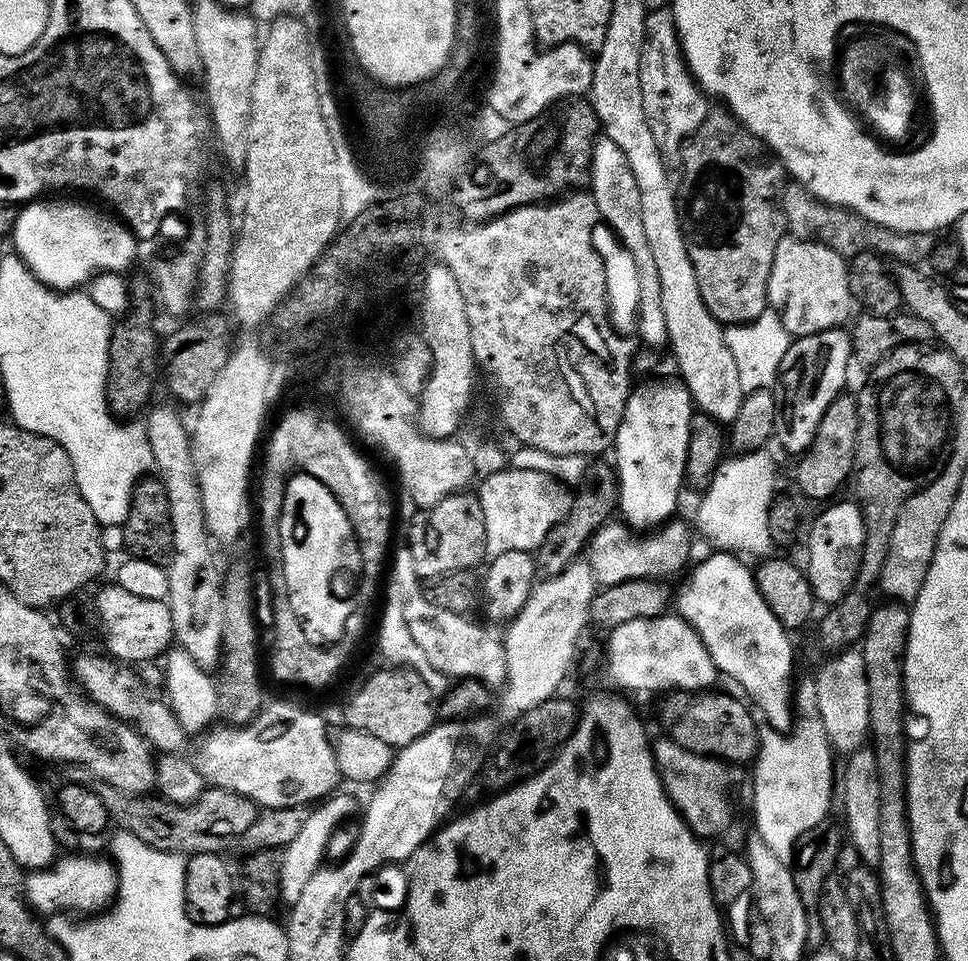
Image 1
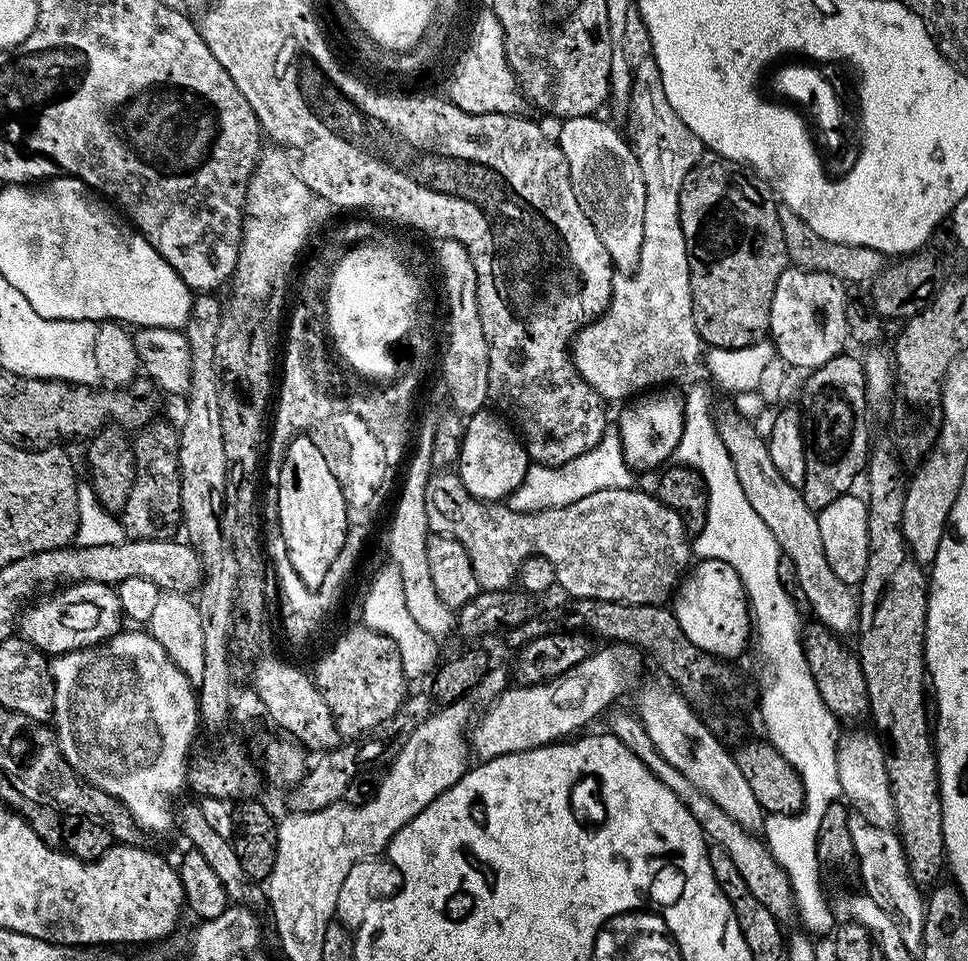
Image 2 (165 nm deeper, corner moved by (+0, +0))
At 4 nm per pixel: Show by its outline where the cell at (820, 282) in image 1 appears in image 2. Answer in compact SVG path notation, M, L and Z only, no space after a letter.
M795 266L785 268L774 286L774 302L770 302L770 343L775 348L775 355L784 360L789 369L804 368L811 370L821 368L830 358L841 355L850 344L846 314L850 301L846 293L844 281L834 278L834 274L811 272Z

